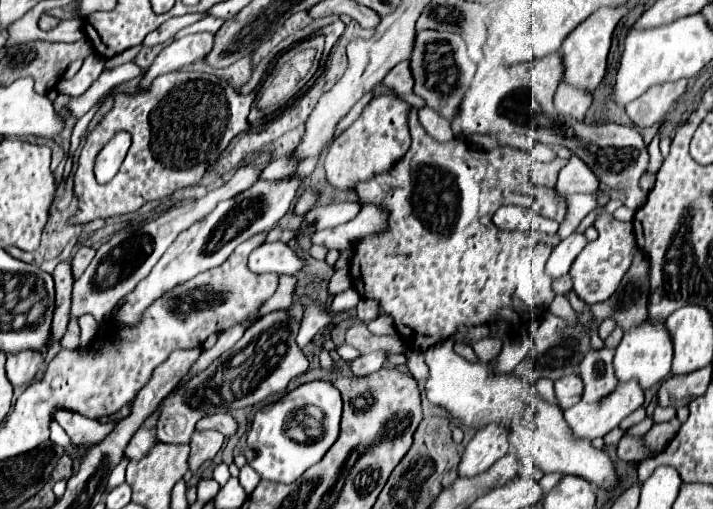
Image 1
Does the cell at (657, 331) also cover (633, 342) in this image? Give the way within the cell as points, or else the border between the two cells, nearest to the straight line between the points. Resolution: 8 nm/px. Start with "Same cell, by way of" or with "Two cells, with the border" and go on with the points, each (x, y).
Same cell, by way of (645, 338)

